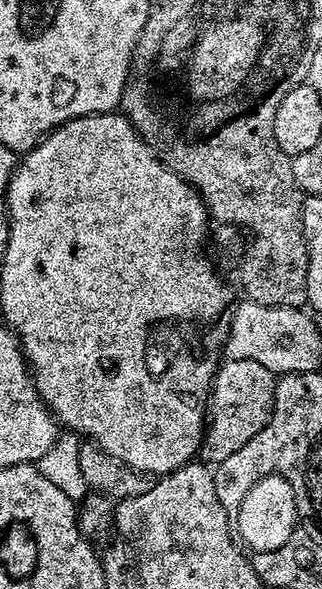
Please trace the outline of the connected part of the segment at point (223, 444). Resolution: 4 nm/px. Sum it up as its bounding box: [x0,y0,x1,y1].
[199,359,277,468]

